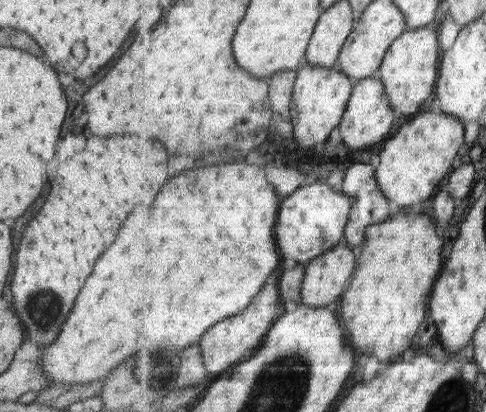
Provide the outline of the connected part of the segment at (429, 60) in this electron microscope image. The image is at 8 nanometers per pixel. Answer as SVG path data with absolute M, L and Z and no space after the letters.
M429 27L409 30L397 39L384 62L380 75L387 84L393 107L402 115L419 113L423 103L435 93L435 87L438 87L440 82L439 71L442 71L443 64L441 64L439 31Z

